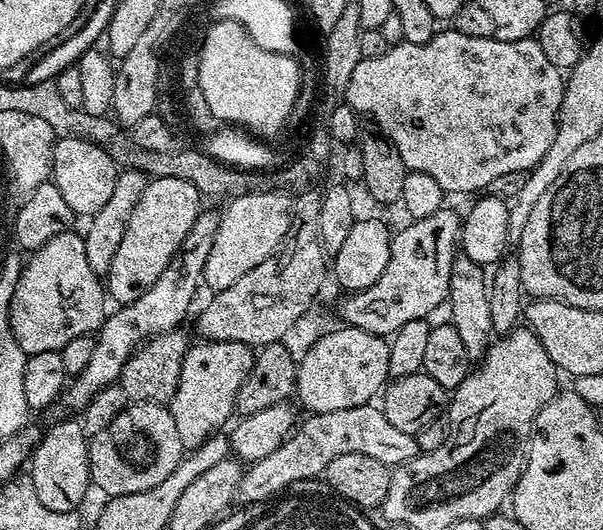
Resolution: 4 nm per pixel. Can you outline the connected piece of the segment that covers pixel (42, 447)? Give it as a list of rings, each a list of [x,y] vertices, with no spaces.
[[[77,419],[54,424],[34,445],[28,461],[28,475],[36,486],[36,494],[48,510],[78,512],[86,491],[91,491],[90,446],[81,423]]]

